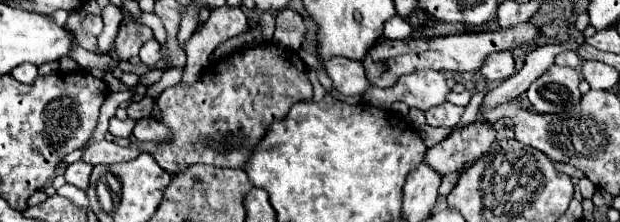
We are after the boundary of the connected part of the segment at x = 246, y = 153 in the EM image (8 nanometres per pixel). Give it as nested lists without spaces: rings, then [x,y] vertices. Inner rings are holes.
[[[275,43],[245,47],[213,61],[195,83],[173,85],[159,95],[161,123],[171,131],[169,141],[133,141],[121,147],[101,139],[85,149],[83,161],[91,165],[111,165],[131,161],[141,153],[151,153],[171,175],[195,163],[243,169],[273,121],[281,121],[295,101],[311,97],[313,87],[305,73],[305,63],[295,51],[281,49]]]

